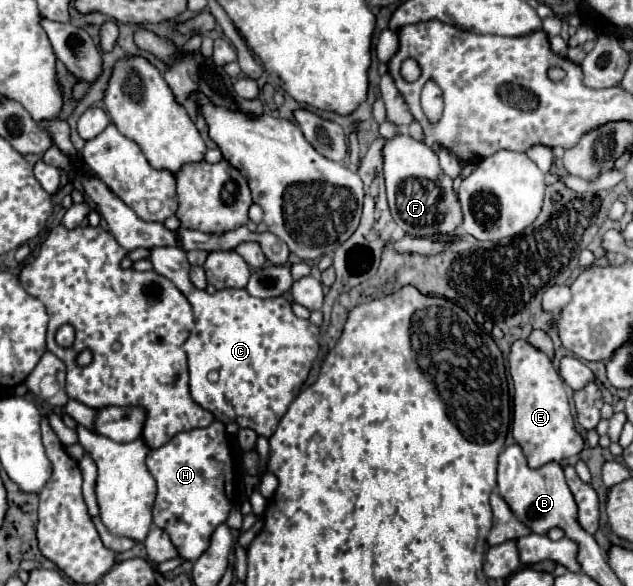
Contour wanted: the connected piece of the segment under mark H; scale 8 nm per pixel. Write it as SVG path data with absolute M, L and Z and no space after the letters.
M214 420L206 428L180 432L162 448L150 450L146 466L158 484L152 510L154 524L170 536L184 560L198 560L208 548L210 534L216 526L226 522L232 508L232 502L226 496L226 476L232 474L232 456L224 424Z

